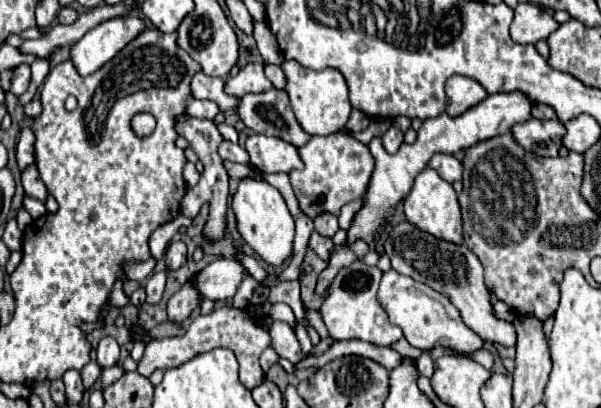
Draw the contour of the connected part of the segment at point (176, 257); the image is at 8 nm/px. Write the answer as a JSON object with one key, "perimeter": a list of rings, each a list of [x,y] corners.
{"perimeter":[[[181,240],[171,242],[167,246],[167,252],[165,252],[167,270],[179,270],[185,262],[187,262],[187,248],[185,248],[185,244]]]}

